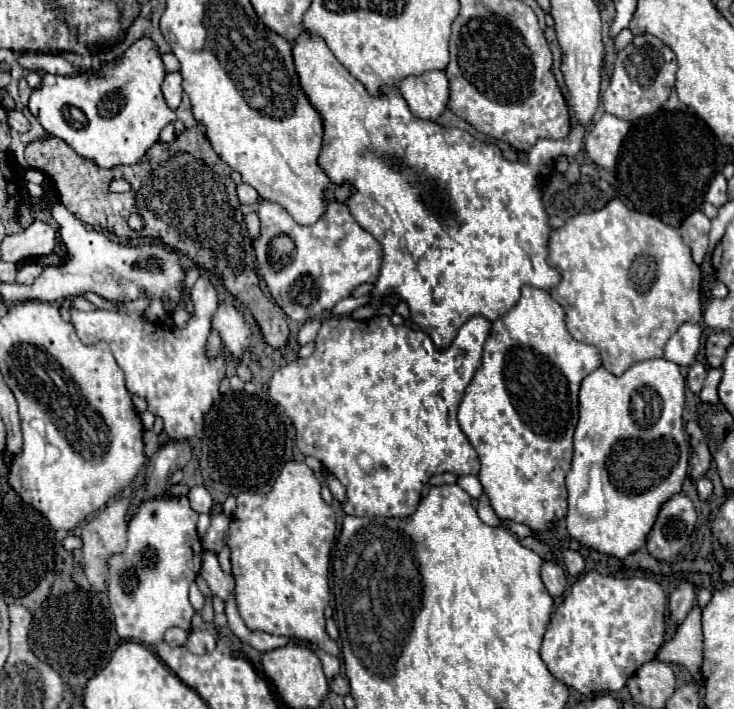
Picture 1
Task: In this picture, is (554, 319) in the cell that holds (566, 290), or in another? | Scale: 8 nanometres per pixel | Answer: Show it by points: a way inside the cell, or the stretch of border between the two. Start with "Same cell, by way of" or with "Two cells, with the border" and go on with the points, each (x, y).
Two cells, with the border (549, 291), (550, 296), (564, 309), (568, 332), (576, 340), (595, 346), (599, 350), (602, 365)

